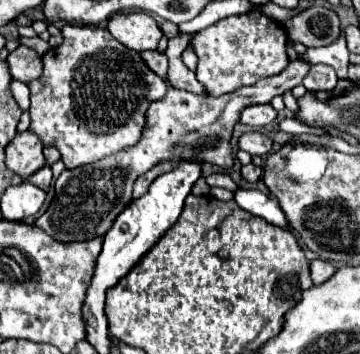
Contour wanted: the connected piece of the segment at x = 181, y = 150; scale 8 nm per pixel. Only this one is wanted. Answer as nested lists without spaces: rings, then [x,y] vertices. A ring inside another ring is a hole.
[[[296,58],[280,74],[260,80],[256,86],[246,86],[218,98],[192,94],[170,86],[168,94],[162,100],[152,102],[148,108],[148,130],[144,130],[140,146],[128,148],[108,158],[100,158],[94,164],[80,166],[76,170],[64,170],[56,180],[56,196],[50,208],[36,220],[36,226],[58,242],[92,240],[96,236],[104,236],[110,230],[116,216],[132,202],[132,184],[154,164],[164,160],[200,160],[230,168],[234,160],[228,142],[234,124],[240,118],[240,110],[254,104],[268,104],[274,96],[292,90],[294,86],[302,84],[310,68],[310,62]]]

